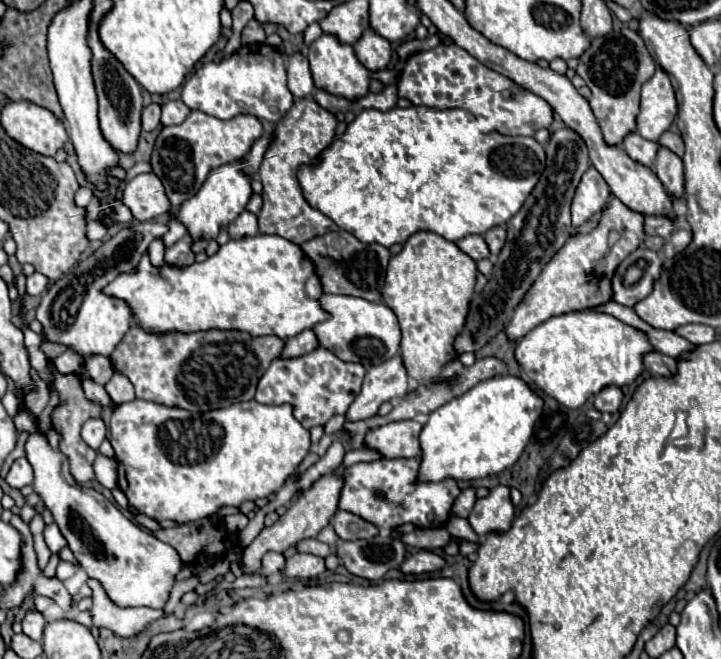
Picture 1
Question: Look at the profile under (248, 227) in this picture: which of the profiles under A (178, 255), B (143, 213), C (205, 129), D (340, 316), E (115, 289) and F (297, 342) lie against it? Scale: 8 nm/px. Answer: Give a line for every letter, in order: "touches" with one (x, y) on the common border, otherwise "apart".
A: apart
B: apart
C: apart
D: apart
E: touches (244, 236)
F: apart

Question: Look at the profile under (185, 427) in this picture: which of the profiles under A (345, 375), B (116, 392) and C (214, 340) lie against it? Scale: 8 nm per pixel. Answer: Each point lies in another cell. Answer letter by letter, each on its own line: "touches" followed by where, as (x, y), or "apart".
A: touches (284, 404)
B: touches (125, 402)
C: touches (190, 410)

